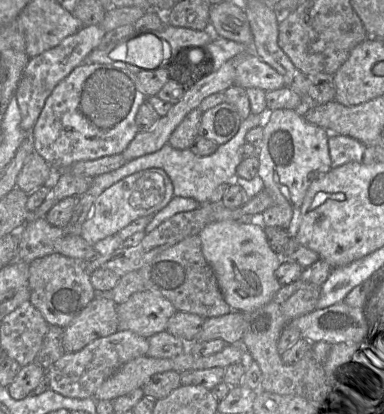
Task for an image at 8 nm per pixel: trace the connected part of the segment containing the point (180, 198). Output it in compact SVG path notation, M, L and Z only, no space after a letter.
M251 114L248 118L242 120L237 134L227 143L220 145L217 151L210 156L200 157L190 149L174 149L169 144L166 144L157 152L129 161L115 171L94 177L92 185L85 194L96 198L113 184L137 172L152 168L164 170L172 182L175 197L167 206L153 216L143 231L139 231L149 233L162 222L178 213L189 212L198 208L200 204L211 203L210 198L218 186L222 184L232 185L233 181L236 181L236 177L238 177L236 174L237 167L243 161L242 147L246 143L246 135L255 127L264 127L265 117L265 115Z

